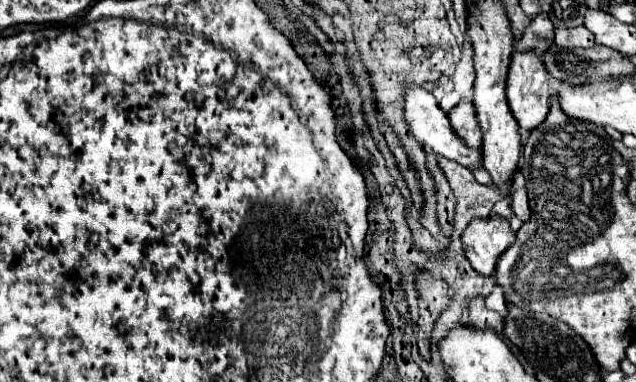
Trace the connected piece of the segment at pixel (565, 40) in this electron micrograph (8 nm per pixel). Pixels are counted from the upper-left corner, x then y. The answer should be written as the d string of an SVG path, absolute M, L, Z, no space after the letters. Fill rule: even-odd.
M582 25L574 29L556 29L556 45L560 47L592 47L594 35Z

